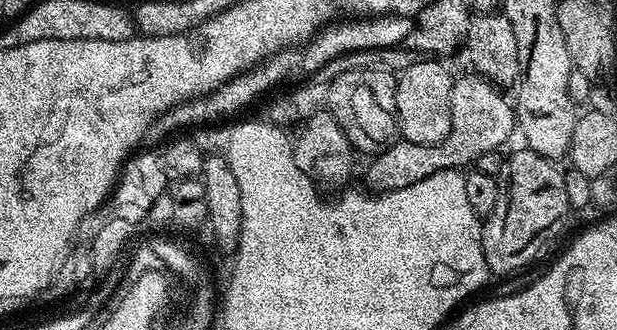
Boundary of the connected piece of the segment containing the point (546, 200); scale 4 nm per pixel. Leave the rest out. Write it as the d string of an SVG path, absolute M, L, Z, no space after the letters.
M526 147L506 154L497 178L497 207L482 222L483 254L492 274L515 273L525 268L562 231L563 220L572 208L569 195L565 195L564 170L559 167Z

